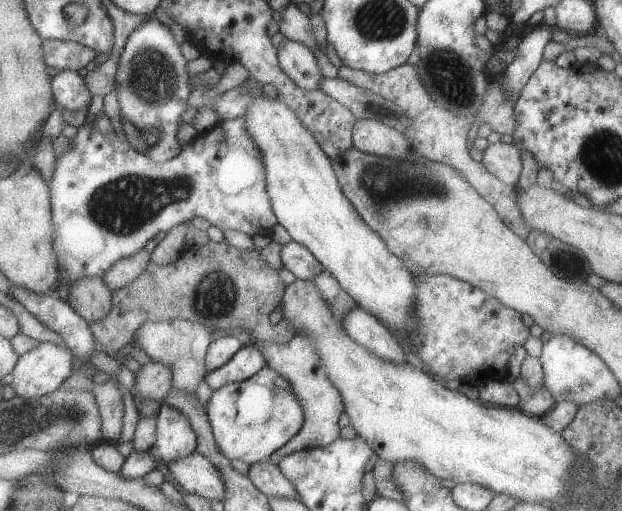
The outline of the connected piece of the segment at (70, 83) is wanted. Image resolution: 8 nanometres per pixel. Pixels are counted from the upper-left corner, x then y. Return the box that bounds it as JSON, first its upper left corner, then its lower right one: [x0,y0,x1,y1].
[53,71,93,112]

